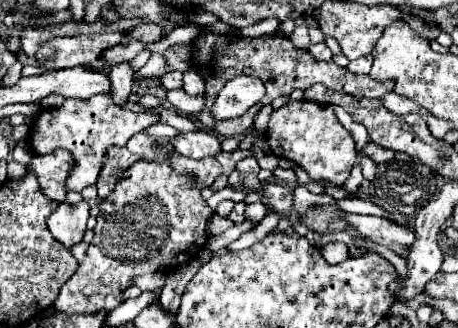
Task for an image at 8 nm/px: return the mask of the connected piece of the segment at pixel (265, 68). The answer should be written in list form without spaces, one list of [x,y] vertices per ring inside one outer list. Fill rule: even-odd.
[[[202,35],[194,41],[194,67],[206,81],[206,97],[218,95],[220,87],[226,81],[234,79],[236,75],[256,75],[266,85],[266,97],[260,105],[272,103],[278,97],[290,95],[294,89],[308,89],[316,83],[324,83],[334,91],[344,91],[356,97],[382,97],[392,91],[394,83],[378,83],[368,75],[352,75],[348,69],[338,67],[334,61],[316,61],[308,51],[296,49],[286,37],[282,35],[264,35],[256,39],[242,39],[242,37],[216,37],[216,35]]]

